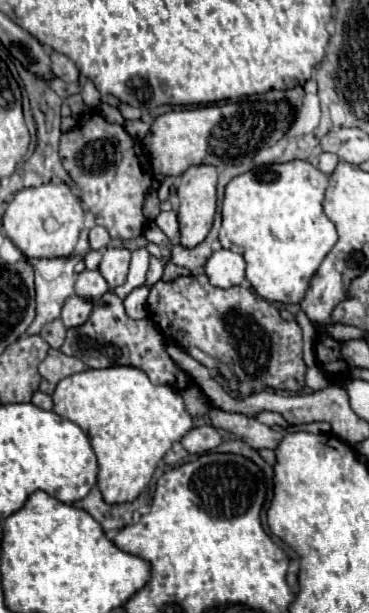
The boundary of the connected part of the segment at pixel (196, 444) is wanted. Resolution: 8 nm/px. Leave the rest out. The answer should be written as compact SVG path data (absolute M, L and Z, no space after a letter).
M205 424L205 426L197 426L197 428L189 430L185 434L185 438L181 440L181 444L185 446L185 450L189 454L203 454L203 452L217 448L221 444L221 436L213 426Z

